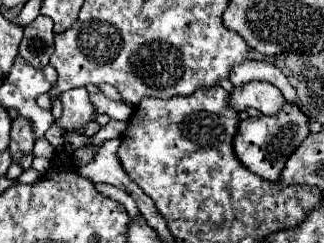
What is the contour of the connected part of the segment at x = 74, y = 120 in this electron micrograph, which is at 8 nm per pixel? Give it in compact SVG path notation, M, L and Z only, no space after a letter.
M73 88L73 90L63 92L61 102L63 102L63 114L55 122L59 124L59 128L63 132L81 134L83 128L87 126L87 122L97 118L95 108L93 108L85 88Z

